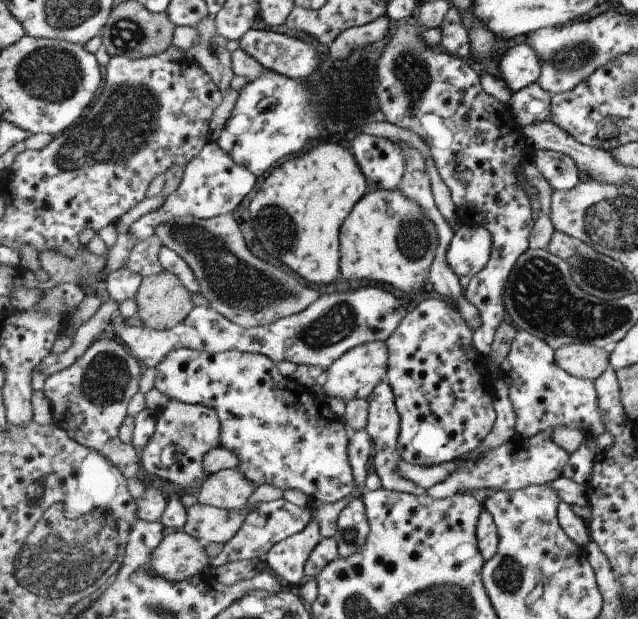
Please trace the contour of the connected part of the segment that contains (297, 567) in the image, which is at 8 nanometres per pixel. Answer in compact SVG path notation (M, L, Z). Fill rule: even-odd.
M312 516L311 523L303 532L286 538L268 552L267 565L287 581L289 588L299 589L303 585L305 565L323 538L317 517L315 521Z

